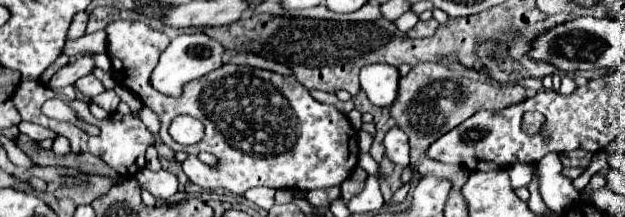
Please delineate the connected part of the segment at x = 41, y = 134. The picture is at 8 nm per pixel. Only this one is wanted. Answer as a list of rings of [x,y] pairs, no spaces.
[[[21,121],[20,125],[18,125],[18,129],[21,133],[28,135],[30,139],[34,139],[34,141],[54,139],[54,137],[56,137],[54,131],[50,131],[50,129],[46,129],[46,127],[42,127],[42,125],[37,125],[36,123],[28,121]]]

